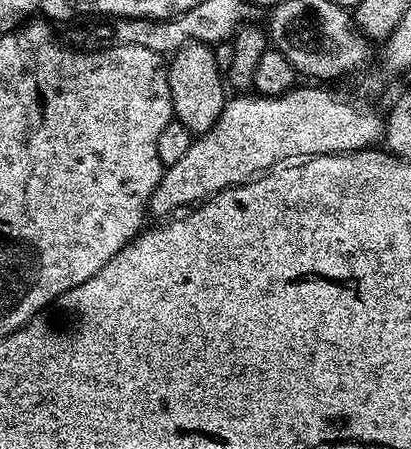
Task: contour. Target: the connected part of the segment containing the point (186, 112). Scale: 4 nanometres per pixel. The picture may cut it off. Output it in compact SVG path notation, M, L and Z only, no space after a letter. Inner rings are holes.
M189 43L168 59L168 85L174 102L174 119L195 133L212 129L228 98L223 72L218 70L211 44Z

